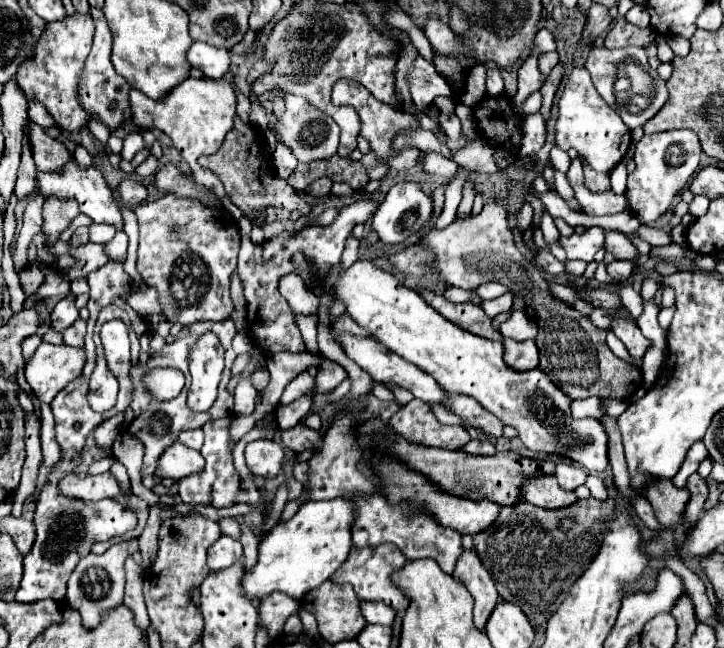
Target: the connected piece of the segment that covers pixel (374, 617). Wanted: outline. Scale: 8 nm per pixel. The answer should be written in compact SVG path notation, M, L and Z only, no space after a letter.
M360 602L362 614L368 620L368 624L382 624L382 626L392 626L396 612L388 608L382 602Z

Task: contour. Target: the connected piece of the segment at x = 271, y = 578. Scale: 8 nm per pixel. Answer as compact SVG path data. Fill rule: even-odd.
M334 498L328 502L304 502L288 522L276 524L260 540L258 564L250 572L246 572L242 580L246 594L256 600L280 590L292 598L302 598L306 592L318 588L348 558L348 552L354 546L354 520L356 506L348 498Z

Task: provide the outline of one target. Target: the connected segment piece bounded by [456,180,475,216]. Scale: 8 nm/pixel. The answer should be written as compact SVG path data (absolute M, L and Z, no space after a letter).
M468 180L466 186L464 186L464 196L462 196L462 202L458 206L458 216L468 216L470 210L472 210L472 204L474 204L474 187L475 181Z

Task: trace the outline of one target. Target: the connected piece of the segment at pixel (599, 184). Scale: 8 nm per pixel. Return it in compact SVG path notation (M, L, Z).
M586 160L584 162L583 171L586 174L586 186L590 188L590 191L594 193L604 192L604 190L610 190L610 180L608 180L608 174L600 174L600 172L594 172Z

